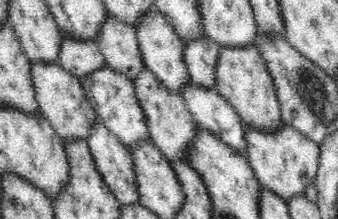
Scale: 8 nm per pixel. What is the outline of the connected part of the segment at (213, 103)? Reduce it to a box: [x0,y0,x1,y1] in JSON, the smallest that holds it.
[179,80,247,157]

